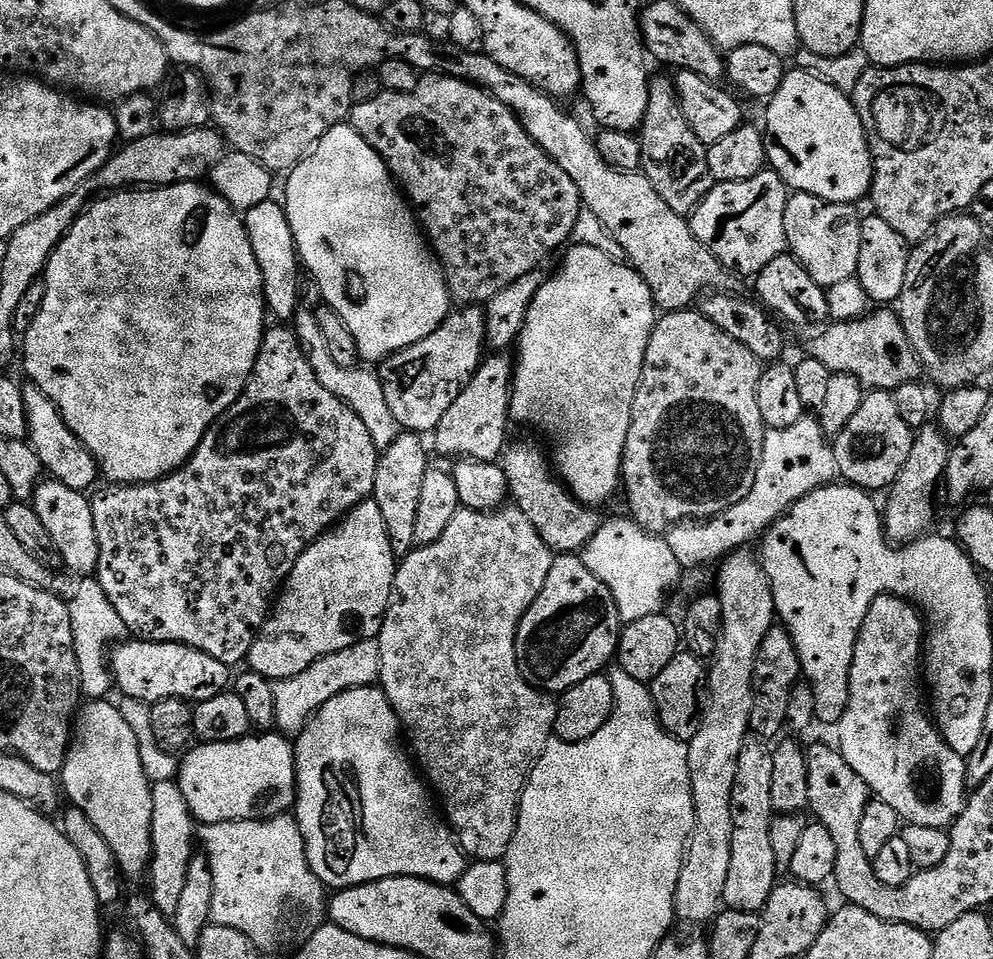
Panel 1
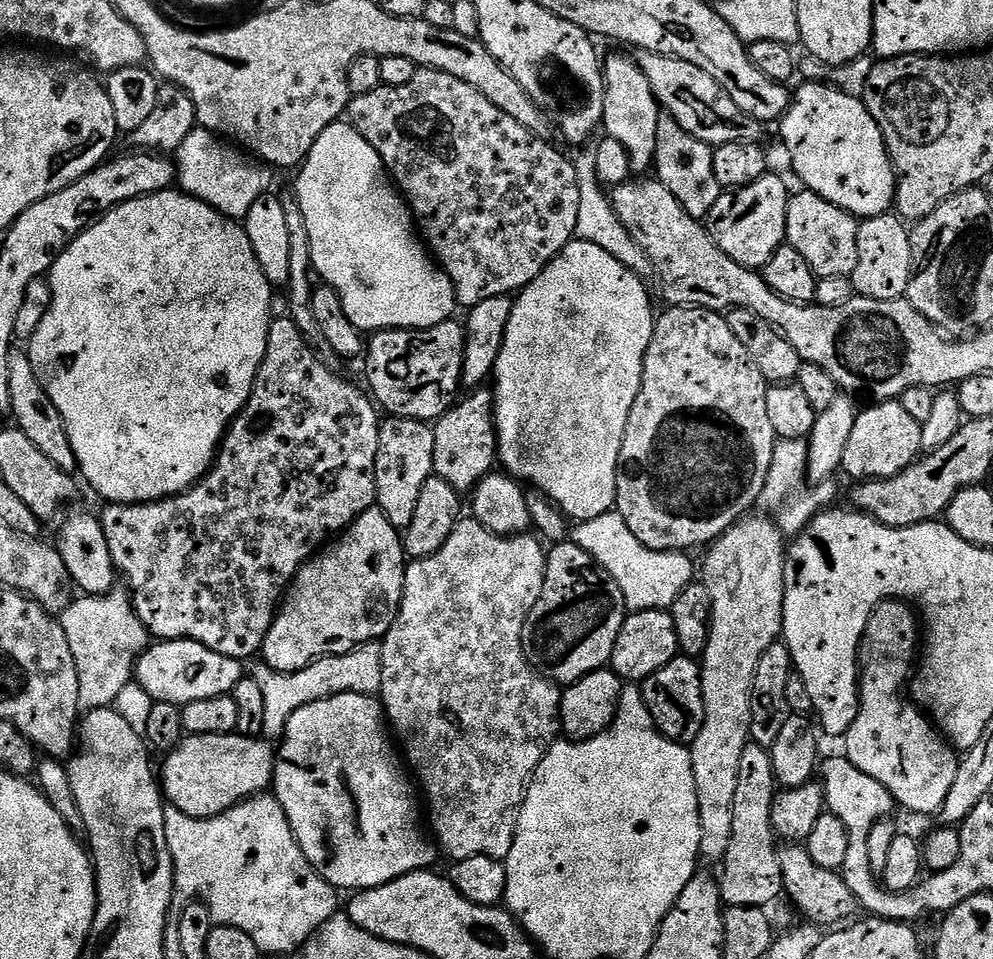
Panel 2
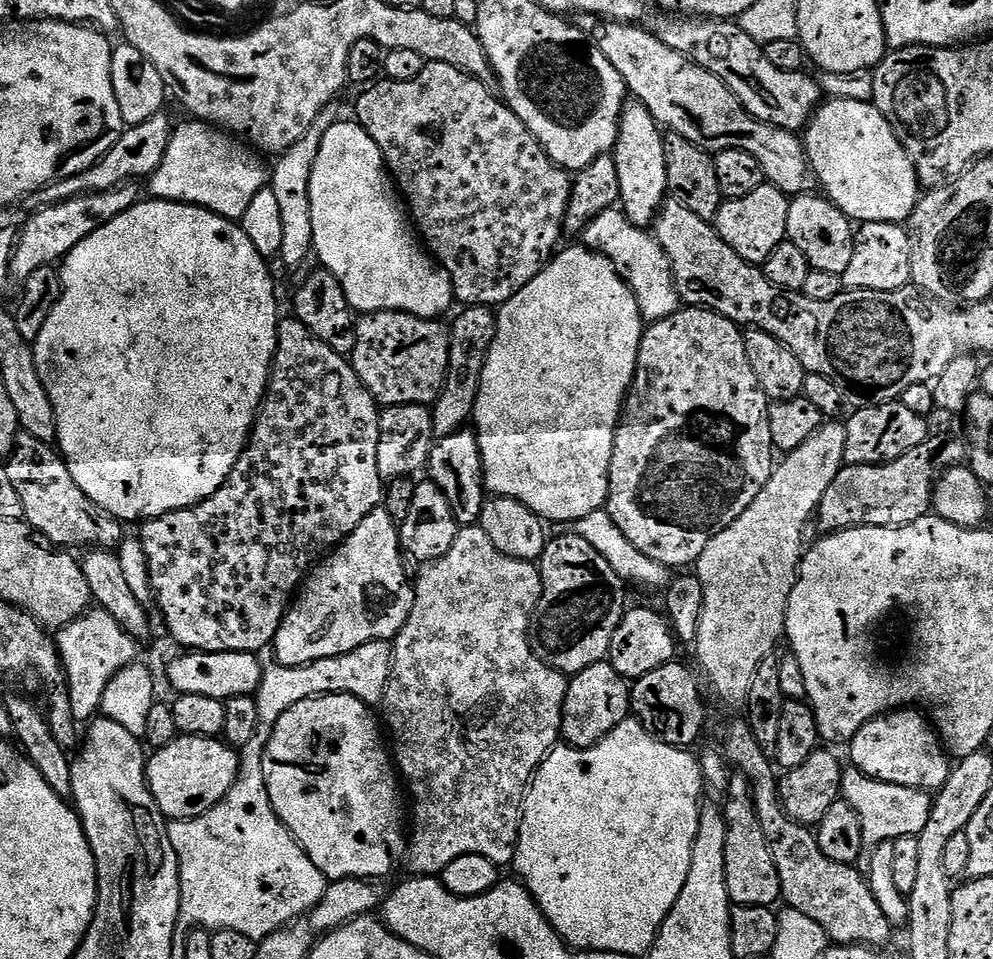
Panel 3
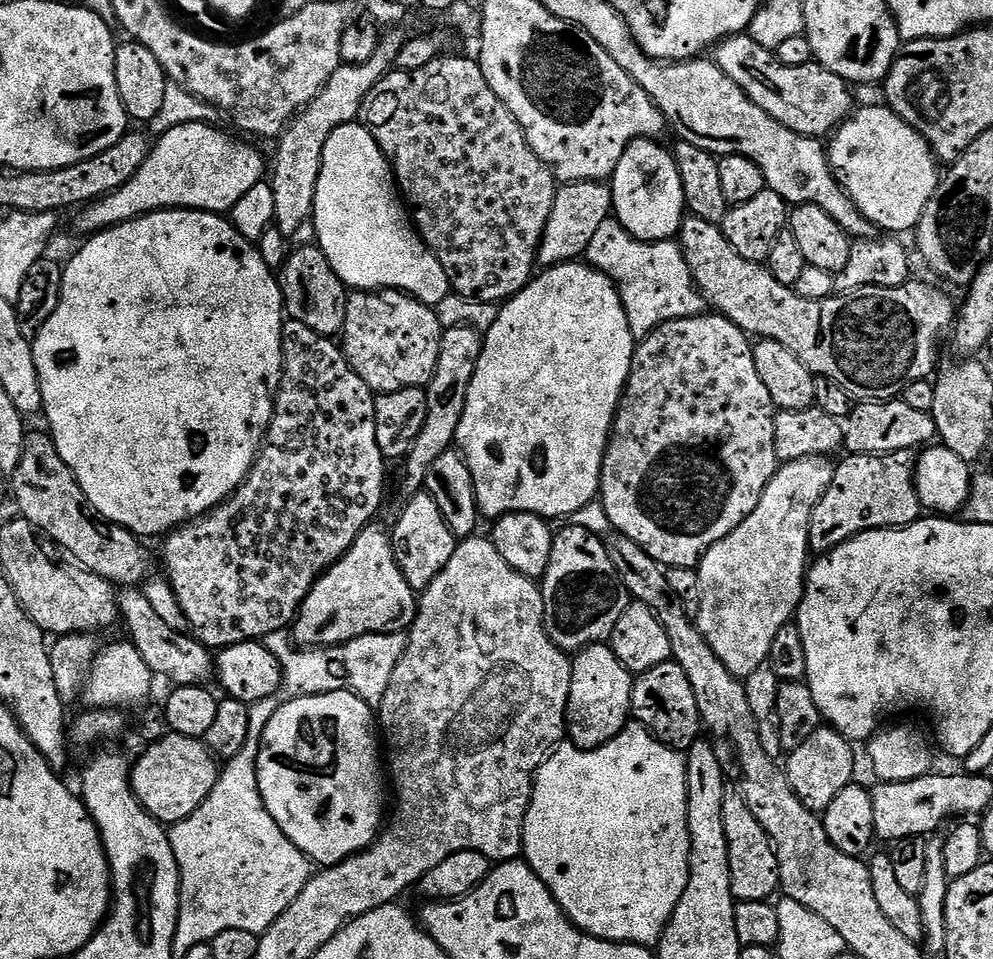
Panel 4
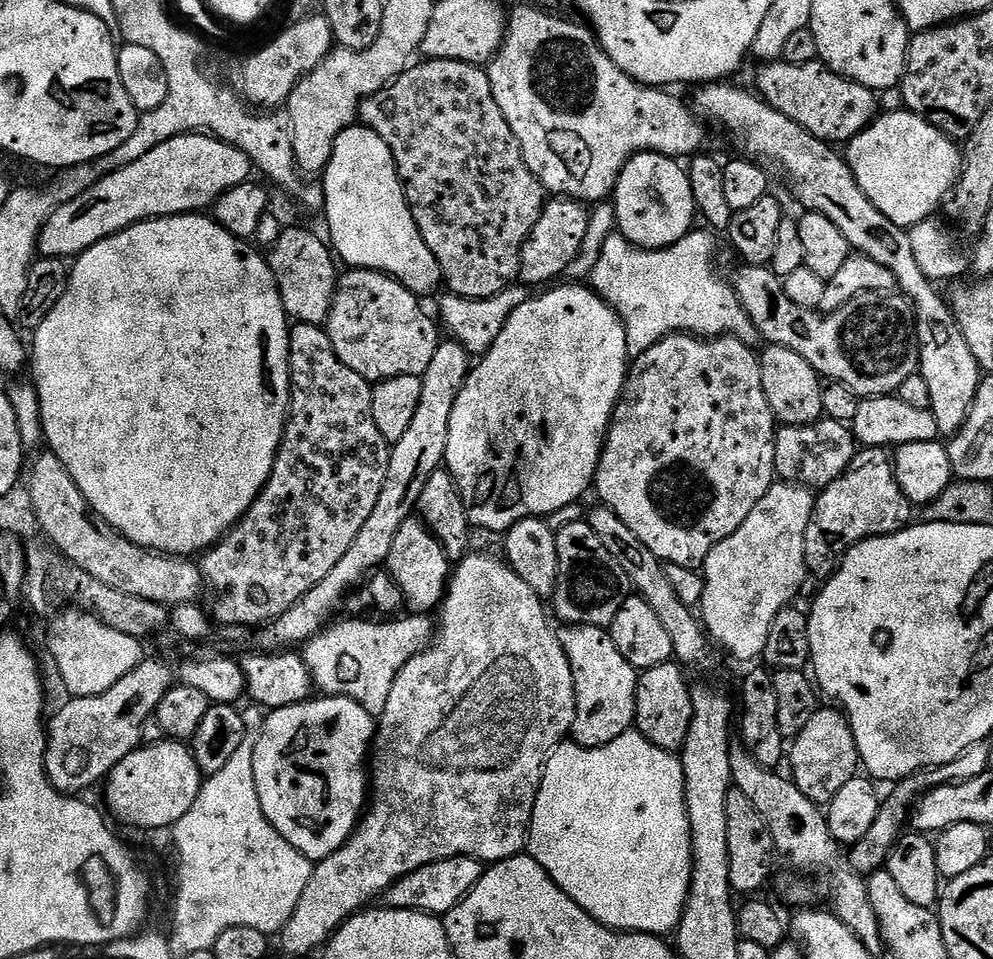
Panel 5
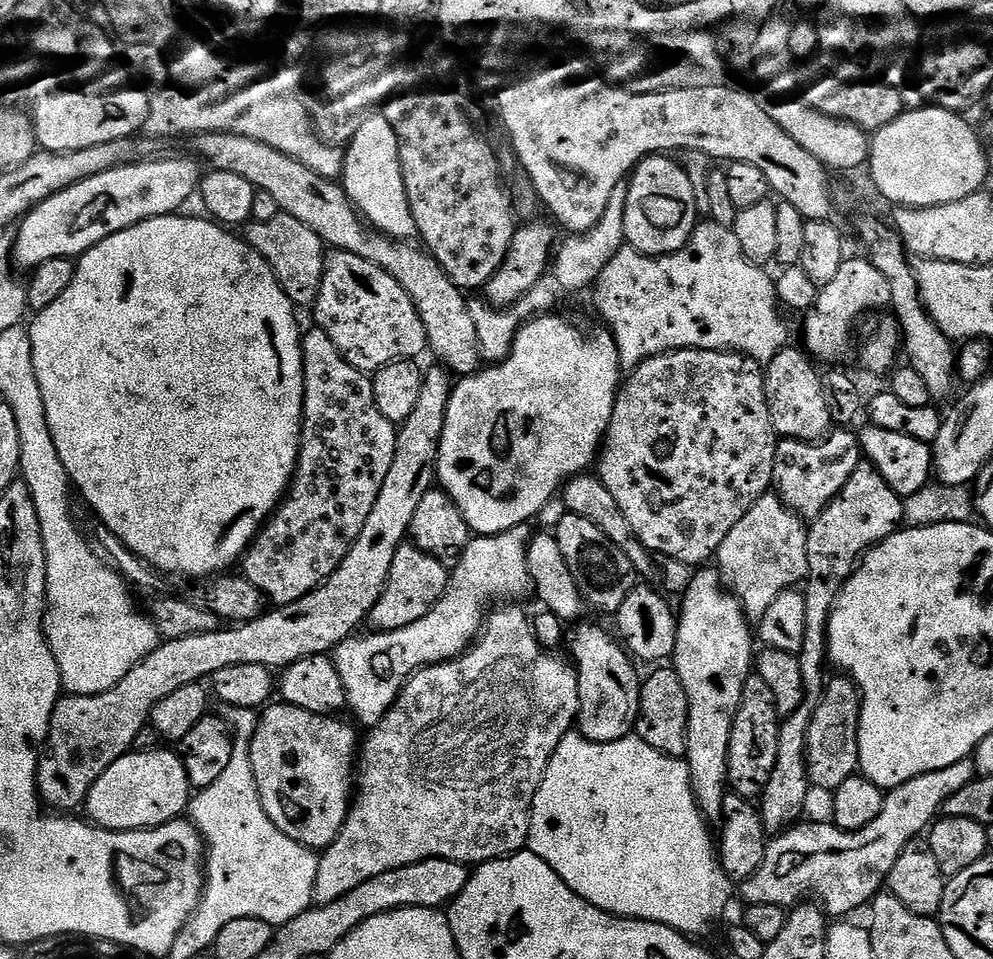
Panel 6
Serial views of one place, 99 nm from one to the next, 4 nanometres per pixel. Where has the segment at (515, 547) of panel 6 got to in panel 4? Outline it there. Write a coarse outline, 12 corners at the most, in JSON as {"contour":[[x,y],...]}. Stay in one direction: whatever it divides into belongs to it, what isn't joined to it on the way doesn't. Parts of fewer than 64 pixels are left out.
{"contour":[[404,632],[333,648],[262,642],[285,697],[353,692],[379,706],[406,650]]}

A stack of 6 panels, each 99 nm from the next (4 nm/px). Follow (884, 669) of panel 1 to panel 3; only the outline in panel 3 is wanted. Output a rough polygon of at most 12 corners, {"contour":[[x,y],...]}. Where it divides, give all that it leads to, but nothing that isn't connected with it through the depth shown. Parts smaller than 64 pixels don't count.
{"contour":[[920,710],[858,730],[851,767],[935,793],[954,767]]}

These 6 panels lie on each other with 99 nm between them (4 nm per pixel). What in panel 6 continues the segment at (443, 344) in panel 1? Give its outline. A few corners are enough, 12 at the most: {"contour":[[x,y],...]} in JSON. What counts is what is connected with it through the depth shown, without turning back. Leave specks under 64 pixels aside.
{"contour":[[349,252],[325,259],[315,327],[360,372],[428,352],[414,302]]}

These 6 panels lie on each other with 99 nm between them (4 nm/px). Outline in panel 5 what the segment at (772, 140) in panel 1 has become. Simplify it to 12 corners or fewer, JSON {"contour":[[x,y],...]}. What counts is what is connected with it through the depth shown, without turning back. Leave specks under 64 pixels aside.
{"contour":[[913,112],[848,141],[862,194],[900,228],[933,215],[957,141]]}

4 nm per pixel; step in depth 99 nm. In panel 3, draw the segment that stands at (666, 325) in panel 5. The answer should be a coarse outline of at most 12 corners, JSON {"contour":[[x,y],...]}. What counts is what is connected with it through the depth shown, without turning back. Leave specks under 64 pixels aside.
{"contour":[[619,207],[598,214],[583,247],[632,287],[645,321],[682,301],[670,258]]}

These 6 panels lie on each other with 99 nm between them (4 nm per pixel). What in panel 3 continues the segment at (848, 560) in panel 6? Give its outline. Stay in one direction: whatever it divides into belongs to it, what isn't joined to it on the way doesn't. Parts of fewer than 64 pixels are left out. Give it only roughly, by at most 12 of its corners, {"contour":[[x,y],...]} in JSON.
{"contour":[[929,435],[885,464],[845,464],[817,506],[821,533],[901,528],[932,512],[961,437]]}

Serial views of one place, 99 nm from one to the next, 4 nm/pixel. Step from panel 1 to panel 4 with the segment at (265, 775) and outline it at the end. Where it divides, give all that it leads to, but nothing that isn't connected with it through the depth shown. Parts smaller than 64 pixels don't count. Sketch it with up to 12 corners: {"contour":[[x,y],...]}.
{"contour":[[164,736],[131,765],[165,826],[206,802],[221,765],[197,737]]}

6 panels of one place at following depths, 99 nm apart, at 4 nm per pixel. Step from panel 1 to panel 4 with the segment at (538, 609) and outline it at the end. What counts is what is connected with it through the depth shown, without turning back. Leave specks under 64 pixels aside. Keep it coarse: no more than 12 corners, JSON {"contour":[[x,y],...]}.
{"contour":[[555,533],[544,629],[575,654],[630,602],[597,533]]}

